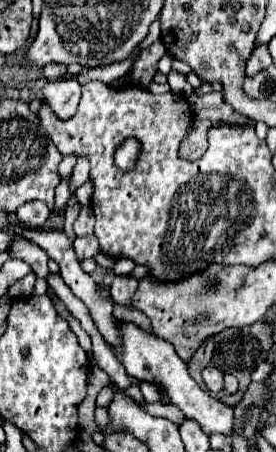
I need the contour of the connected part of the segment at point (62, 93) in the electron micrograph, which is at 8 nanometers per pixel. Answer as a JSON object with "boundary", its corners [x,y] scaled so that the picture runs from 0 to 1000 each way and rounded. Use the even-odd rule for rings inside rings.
{"boundary":[[[275,170],[174,179],[159,188],[159,223],[174,223],[188,246],[217,254],[217,263],[246,263],[275,250],[290,223],[290,197],[297,188],[283,184]]]}

